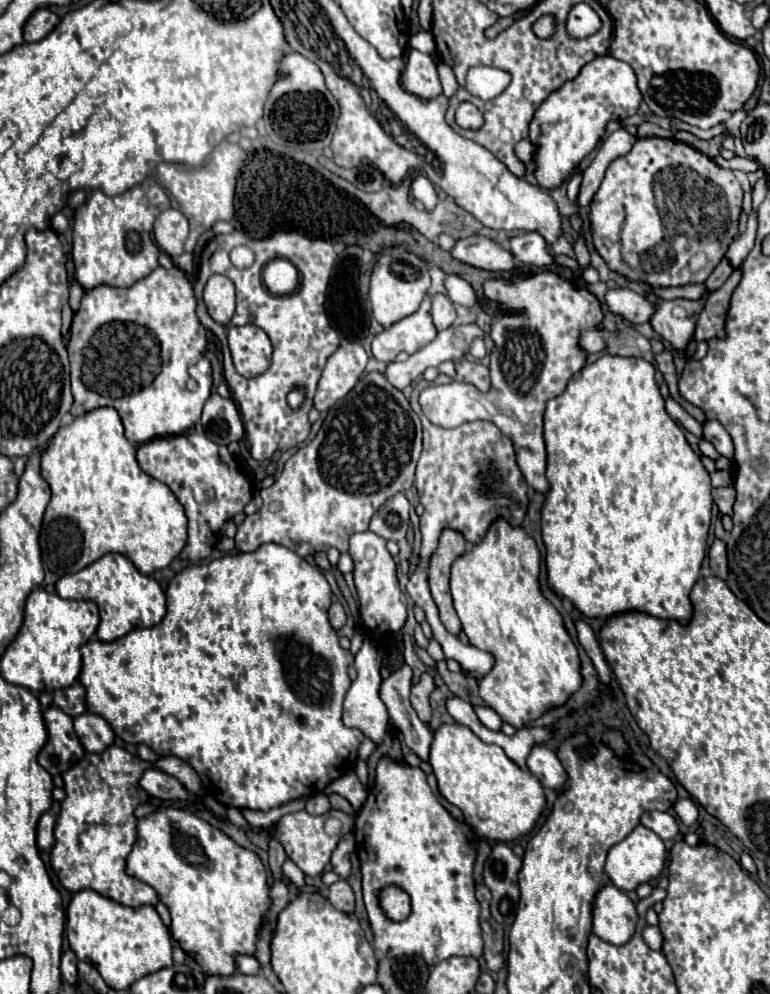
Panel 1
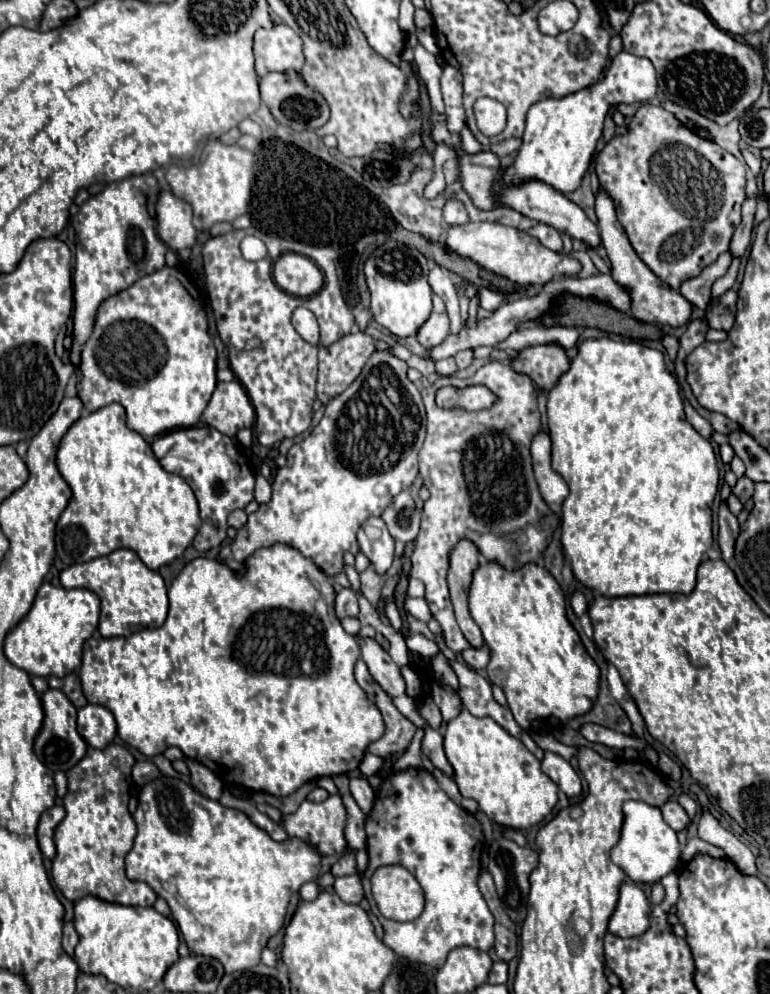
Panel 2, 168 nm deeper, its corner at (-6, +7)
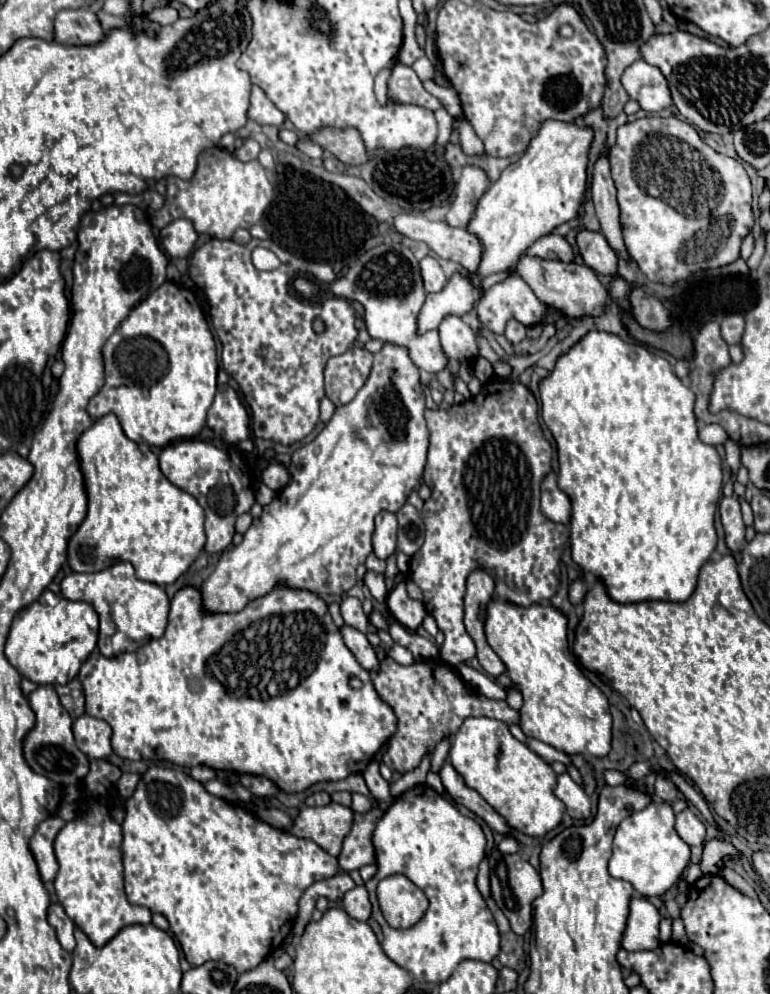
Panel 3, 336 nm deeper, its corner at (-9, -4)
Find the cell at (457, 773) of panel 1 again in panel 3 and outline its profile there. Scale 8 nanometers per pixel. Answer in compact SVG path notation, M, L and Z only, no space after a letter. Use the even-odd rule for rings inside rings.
M468 717L452 737L448 757L464 777L464 783L478 791L518 833L542 837L562 821L564 803L554 795L556 773L542 757L512 737L506 723L488 717Z

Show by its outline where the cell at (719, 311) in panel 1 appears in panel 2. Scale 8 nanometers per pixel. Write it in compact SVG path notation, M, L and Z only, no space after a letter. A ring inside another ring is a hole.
M735 290L725 292L715 304L709 304L709 308L707 308L709 326L729 332L733 322L735 322L735 304L737 304L737 292Z

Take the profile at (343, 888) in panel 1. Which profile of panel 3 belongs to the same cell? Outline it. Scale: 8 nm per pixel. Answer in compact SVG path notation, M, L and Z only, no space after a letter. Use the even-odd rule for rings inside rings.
M364 885L350 889L350 891L344 895L342 905L344 905L344 911L346 911L350 917L358 919L358 921L366 921L366 919L370 917L370 911L372 911L370 901L368 901L368 891L366 891Z

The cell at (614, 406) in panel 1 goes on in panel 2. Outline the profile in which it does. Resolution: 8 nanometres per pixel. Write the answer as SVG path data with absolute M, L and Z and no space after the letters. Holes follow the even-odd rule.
M609 336L587 338L577 346L577 356L571 360L569 370L559 378L555 388L547 396L547 424L553 442L553 470L559 472L571 494L561 508L561 544L563 552L569 556L573 574L581 584L597 588L603 596L633 596L633 594L689 594L695 588L697 566L701 564L705 552L713 544L711 534L711 504L719 488L719 468L713 446L703 438L685 418L683 400L679 394L679 384L675 376L665 368L665 358L659 350L643 346L639 342L613 340Z

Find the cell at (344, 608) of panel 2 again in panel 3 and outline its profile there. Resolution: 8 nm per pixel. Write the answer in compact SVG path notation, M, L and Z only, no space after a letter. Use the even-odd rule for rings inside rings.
M344 597L340 603L340 613L348 627L354 627L362 633L368 631L368 619L362 613L362 603L356 597Z

